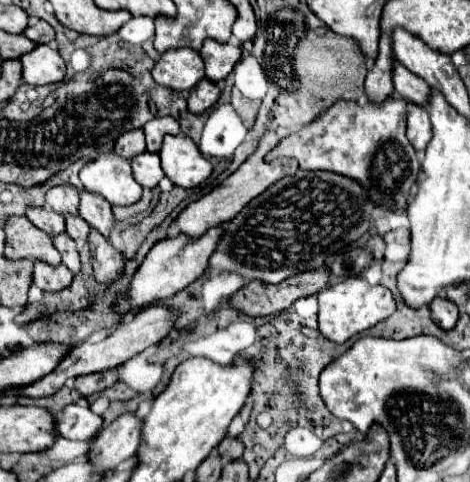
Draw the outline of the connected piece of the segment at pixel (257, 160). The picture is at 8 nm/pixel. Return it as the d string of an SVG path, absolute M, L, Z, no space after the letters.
M265 132L265 136L261 138L259 146L255 148L255 152L241 164L239 170L235 170L219 188L215 188L213 192L209 192L207 196L199 198L197 202L189 204L177 218L177 224L179 224L179 230L183 234L189 234L193 238L201 236L207 228L211 226L217 226L217 224L223 224L223 222L229 222L233 220L233 216L237 216L237 212L241 212L241 208L245 204L249 204L249 200L257 198L261 192L265 192L271 184L275 184L277 180L285 178L285 176L293 176L293 172L299 170L299 164L297 160L291 160L291 158L275 158L271 162L265 160L265 156L281 142L281 136L277 132Z

